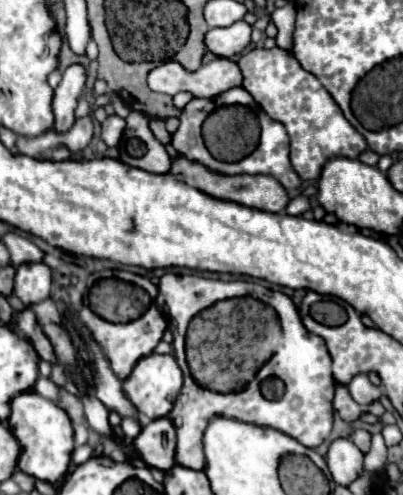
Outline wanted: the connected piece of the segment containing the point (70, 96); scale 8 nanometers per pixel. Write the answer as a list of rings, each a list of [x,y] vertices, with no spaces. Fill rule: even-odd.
[[[76,62],[64,70],[62,82],[54,90],[54,102],[52,102],[54,116],[56,116],[56,122],[54,122],[56,132],[66,132],[74,124],[76,120],[74,108],[78,104],[84,82],[86,82],[86,68],[82,64]]]

